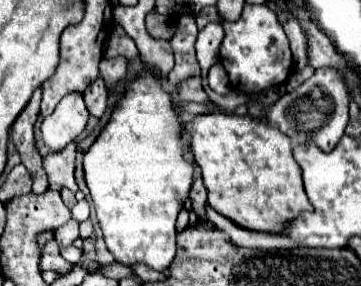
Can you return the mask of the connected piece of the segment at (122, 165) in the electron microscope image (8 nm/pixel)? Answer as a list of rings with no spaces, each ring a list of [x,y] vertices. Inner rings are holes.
[[[141,74],[139,80],[135,80],[125,96],[121,98],[119,106],[115,108],[115,112],[111,114],[111,120],[109,124],[101,130],[101,134],[97,136],[97,140],[93,142],[93,146],[87,150],[85,154],[85,160],[83,160],[83,166],[85,166],[85,182],[91,190],[91,198],[93,198],[93,204],[95,204],[95,212],[97,212],[97,220],[99,220],[99,226],[101,226],[101,232],[103,232],[103,238],[105,238],[105,244],[109,248],[109,252],[115,256],[117,262],[125,264],[125,266],[135,266],[135,264],[145,264],[153,270],[167,270],[175,258],[175,252],[177,252],[177,230],[175,230],[175,222],[177,222],[177,214],[179,210],[183,208],[183,204],[187,202],[187,196],[189,196],[189,188],[191,188],[191,182],[193,182],[193,172],[195,172],[195,164],[185,160],[185,146],[187,142],[181,138],[183,136],[183,118],[181,114],[177,114],[173,110],[173,104],[169,100],[169,94],[163,90],[163,86],[157,82],[157,78],[153,78],[153,74]]]

